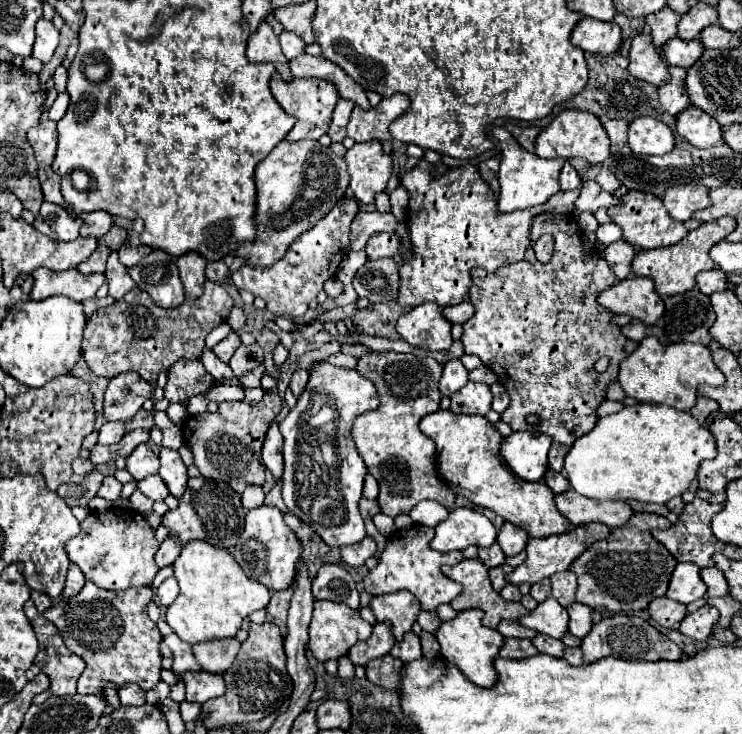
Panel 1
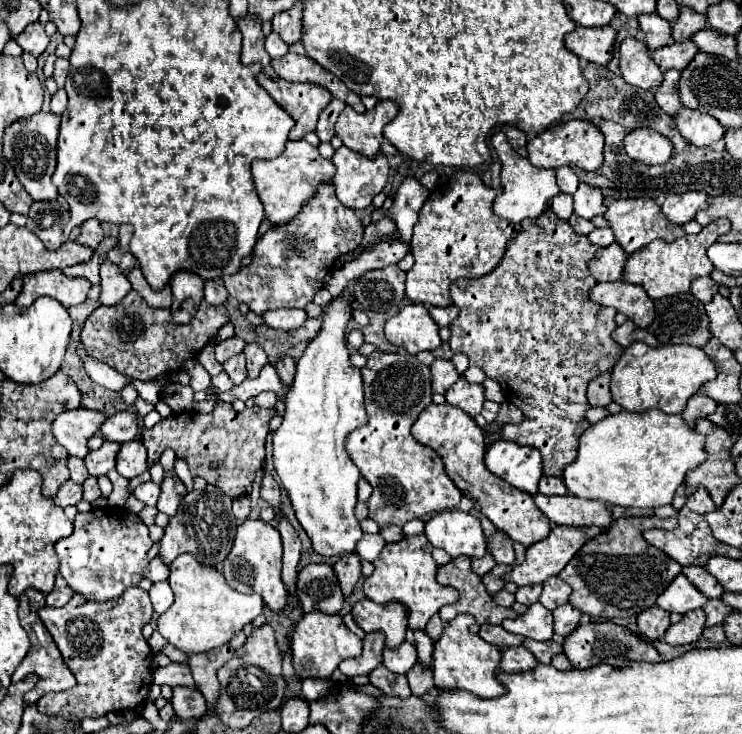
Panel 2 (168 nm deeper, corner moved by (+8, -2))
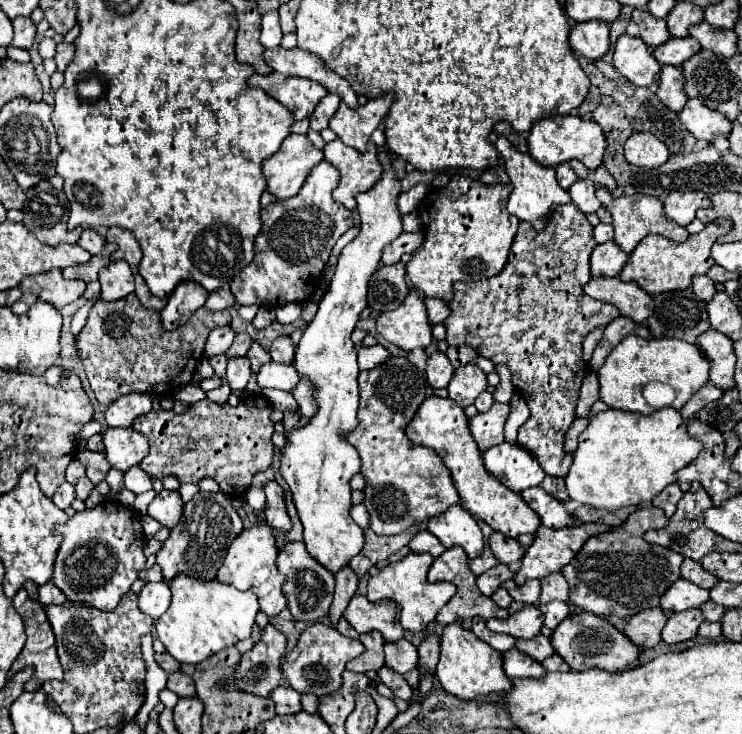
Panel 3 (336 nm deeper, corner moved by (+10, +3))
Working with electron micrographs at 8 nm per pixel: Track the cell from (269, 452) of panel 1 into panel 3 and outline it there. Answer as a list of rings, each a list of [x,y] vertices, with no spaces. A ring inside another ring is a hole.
[[[268,481],[264,485],[264,491],[266,491],[266,507],[264,507],[266,521],[280,531],[288,531],[292,527],[292,523],[290,523],[290,517],[286,513],[284,489],[276,481]]]

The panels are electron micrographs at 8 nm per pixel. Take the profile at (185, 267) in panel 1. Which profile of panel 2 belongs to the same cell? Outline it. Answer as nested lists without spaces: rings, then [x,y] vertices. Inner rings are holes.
[[[180,270],[180,274],[172,276],[172,316],[178,324],[188,324],[204,298],[204,280],[198,274],[188,270]]]

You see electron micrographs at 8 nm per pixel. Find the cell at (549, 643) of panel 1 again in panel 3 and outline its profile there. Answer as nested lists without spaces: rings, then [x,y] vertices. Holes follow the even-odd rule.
[[[536,635],[536,637],[532,637],[532,639],[518,639],[516,641],[516,647],[522,651],[522,653],[526,653],[526,655],[530,655],[534,661],[544,661],[546,657],[552,657],[554,655],[554,649],[552,649],[552,645],[550,645],[550,639],[548,637],[544,637],[544,635]]]

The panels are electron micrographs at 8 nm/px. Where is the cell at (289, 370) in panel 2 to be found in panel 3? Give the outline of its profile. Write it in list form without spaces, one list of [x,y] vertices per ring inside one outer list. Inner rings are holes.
[[[286,335],[276,337],[272,341],[272,347],[270,347],[270,357],[276,363],[292,363],[294,361],[294,343],[292,343],[292,339],[286,337]]]

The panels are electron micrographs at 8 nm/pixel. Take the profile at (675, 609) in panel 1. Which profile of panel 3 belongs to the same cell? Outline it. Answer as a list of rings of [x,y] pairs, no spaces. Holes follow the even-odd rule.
[[[660,607],[636,613],[624,627],[624,635],[640,649],[652,649],[660,643],[660,631],[666,625],[666,615]]]

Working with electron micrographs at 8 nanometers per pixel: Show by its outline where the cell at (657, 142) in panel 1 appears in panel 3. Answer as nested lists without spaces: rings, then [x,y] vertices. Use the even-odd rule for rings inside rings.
[[[634,133],[624,145],[624,157],[636,167],[654,169],[668,161],[668,149],[652,133]]]

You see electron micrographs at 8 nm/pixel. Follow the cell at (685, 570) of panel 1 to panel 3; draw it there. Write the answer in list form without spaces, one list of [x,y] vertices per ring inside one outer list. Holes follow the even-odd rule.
[[[678,579],[660,599],[660,607],[668,609],[668,611],[686,611],[686,609],[694,609],[700,607],[702,603],[708,601],[708,591],[686,581],[686,579]]]

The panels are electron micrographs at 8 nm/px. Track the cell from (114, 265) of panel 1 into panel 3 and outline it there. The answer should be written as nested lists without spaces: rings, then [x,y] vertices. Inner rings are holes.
[[[116,261],[100,273],[102,299],[116,301],[128,297],[134,291],[134,273],[126,261]]]

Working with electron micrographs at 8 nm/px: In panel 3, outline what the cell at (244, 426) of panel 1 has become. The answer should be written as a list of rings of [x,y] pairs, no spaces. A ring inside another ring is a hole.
[[[250,395],[250,401],[242,399],[236,407],[220,407],[204,399],[194,403],[184,415],[166,409],[144,413],[132,425],[150,443],[150,451],[140,467],[158,481],[174,475],[180,483],[200,483],[210,477],[228,497],[242,497],[252,477],[272,465],[274,423],[270,421],[270,413],[272,403],[264,395]]]

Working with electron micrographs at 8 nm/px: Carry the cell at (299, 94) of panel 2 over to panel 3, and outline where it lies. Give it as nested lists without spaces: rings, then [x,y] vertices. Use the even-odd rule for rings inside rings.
[[[280,73],[270,75],[252,75],[248,79],[250,87],[262,89],[266,95],[280,101],[288,111],[292,111],[294,119],[300,121],[304,117],[310,117],[318,101],[328,93],[322,85],[300,79],[300,77],[282,77]]]

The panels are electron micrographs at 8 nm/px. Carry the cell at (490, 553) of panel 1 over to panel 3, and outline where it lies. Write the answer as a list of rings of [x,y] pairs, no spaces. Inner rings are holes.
[[[488,547],[482,551],[480,557],[476,557],[476,559],[470,561],[470,569],[472,569],[476,575],[482,575],[484,571],[488,571],[488,569],[492,569],[492,567],[496,567],[496,565],[498,565],[498,559],[492,555],[492,551],[490,551]]]

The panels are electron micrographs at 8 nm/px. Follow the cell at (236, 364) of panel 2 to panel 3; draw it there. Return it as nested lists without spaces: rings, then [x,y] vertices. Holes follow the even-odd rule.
[[[238,357],[238,359],[230,359],[228,361],[228,383],[234,389],[244,389],[248,379],[252,375],[252,369],[250,369],[250,361],[246,357]]]

